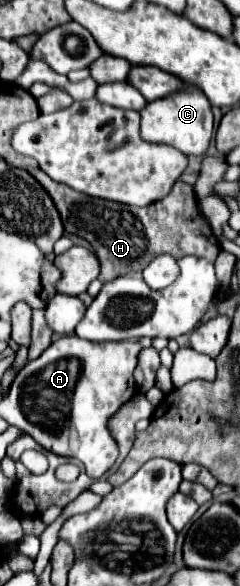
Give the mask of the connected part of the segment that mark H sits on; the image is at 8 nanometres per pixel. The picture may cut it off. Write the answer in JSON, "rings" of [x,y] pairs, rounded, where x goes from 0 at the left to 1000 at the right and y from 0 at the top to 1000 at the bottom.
{"rings":[[[167,285],[117,288],[133,302],[208,329],[250,370],[267,394],[292,401],[325,401],[358,408],[408,445],[417,445],[417,480],[475,480],[475,473],[525,469],[542,462],[592,462],[625,445],[675,432],[717,435],[725,442],[808,435],[842,439],[875,449],[900,445],[908,432],[925,428],[917,411],[883,398],[875,381],[825,357],[825,340],[808,333],[800,316],[767,309],[733,309],[717,326],[608,353],[542,353],[508,346],[467,346],[433,340],[392,340],[350,329],[325,329],[275,316],[217,309]]]}

